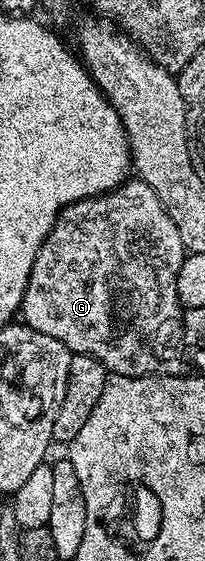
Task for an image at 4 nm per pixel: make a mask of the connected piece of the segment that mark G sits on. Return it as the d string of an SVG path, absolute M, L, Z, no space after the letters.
M128 178L114 188L112 192L103 192L100 196L90 196L78 200L59 211L55 225L49 230L41 250L37 250L37 258L33 262L33 270L29 274L27 289L23 295L21 309L22 323L29 325L41 334L49 334L49 338L57 338L73 354L97 358L108 373L116 376L149 376L160 371L159 368L175 352L175 343L183 340L184 307L177 298L177 274L181 270L181 262L185 249L181 242L181 234L177 234L177 226L169 218L159 195L145 181L138 178Z

